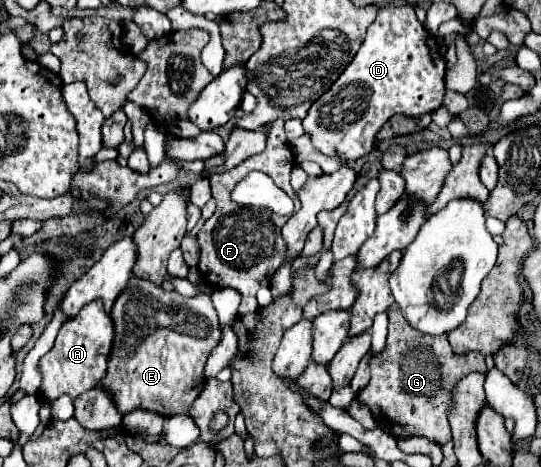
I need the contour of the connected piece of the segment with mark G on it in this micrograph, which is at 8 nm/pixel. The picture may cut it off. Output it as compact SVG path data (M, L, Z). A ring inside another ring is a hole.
M395 305L389 307L387 315L389 335L385 349L381 353L371 353L371 379L369 385L357 393L357 399L371 409L375 423L393 437L427 437L429 441L443 445L451 441L451 425L447 415L453 399L453 389L467 373L485 373L485 357L479 351L469 351L463 355L453 353L445 333L429 337L415 331ZM391 351L401 353L391 355Z

